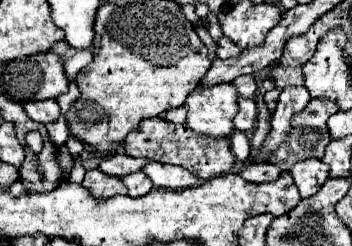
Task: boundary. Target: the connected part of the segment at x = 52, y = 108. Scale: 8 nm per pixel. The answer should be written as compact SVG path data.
M44 100L44 102L28 102L24 104L26 114L34 120L34 122L42 122L42 124L50 124L56 122L60 116L60 106L56 100Z

